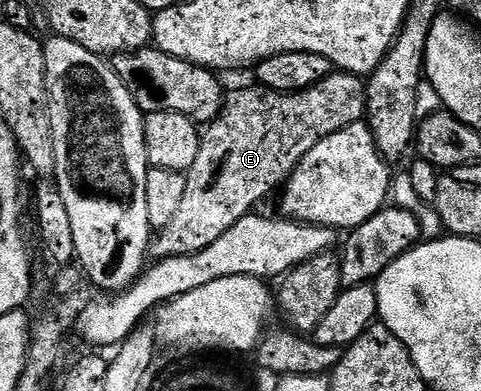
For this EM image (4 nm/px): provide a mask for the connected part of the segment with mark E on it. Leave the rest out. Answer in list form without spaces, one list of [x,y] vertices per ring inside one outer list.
[[[332,71],[330,76],[321,78],[313,86],[300,92],[277,93],[271,88],[254,86],[255,88],[239,88],[236,92],[226,93],[223,108],[219,117],[206,125],[202,133],[197,158],[193,166],[185,174],[185,194],[169,221],[169,226],[158,229],[154,233],[150,255],[155,260],[164,260],[174,256],[192,256],[217,242],[229,226],[233,226],[241,218],[252,211],[258,200],[263,200],[271,191],[278,189],[286,181],[296,166],[329,134],[341,130],[350,124],[358,124],[364,119],[367,111],[367,86],[362,76],[354,76],[351,72]]]

